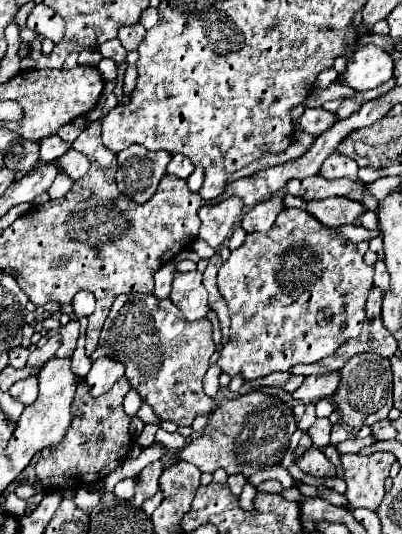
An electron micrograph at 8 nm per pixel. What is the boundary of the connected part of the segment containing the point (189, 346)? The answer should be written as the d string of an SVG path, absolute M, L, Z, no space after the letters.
M129 293L117 295L103 325L99 345L91 359L109 357L125 367L125 377L159 419L189 427L197 415L209 415L213 399L203 393L201 379L215 351L211 323L207 319L187 321L171 299Z

